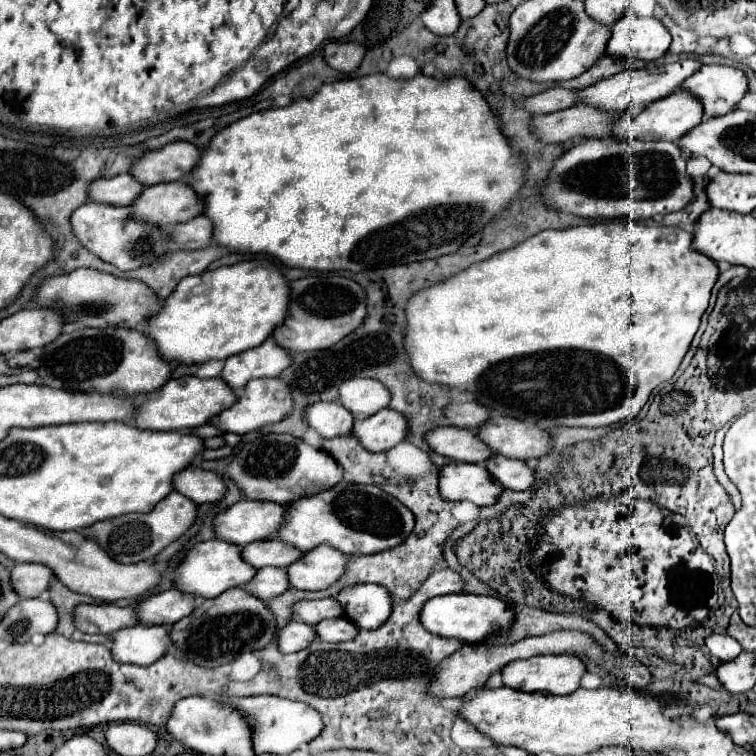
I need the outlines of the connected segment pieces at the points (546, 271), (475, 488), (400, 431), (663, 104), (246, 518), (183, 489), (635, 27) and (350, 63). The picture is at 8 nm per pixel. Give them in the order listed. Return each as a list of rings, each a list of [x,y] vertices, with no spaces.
[[[608,221],[596,225],[580,225],[570,229],[546,229],[524,243],[496,253],[490,259],[468,267],[466,271],[454,275],[452,279],[432,285],[408,301],[406,305],[406,351],[412,363],[414,373],[428,381],[448,387],[460,387],[474,393],[478,403],[486,405],[494,415],[518,417],[524,421],[540,421],[552,417],[558,425],[576,425],[576,427],[608,427],[626,417],[638,415],[638,411],[648,403],[650,393],[664,381],[672,379],[678,371],[684,355],[688,353],[694,335],[700,327],[702,315],[708,309],[708,299],[714,283],[718,281],[718,265],[692,249],[692,233],[678,227],[664,225],[644,225],[634,221]]]
[[[448,463],[440,469],[440,495],[448,501],[472,501],[478,507],[494,505],[504,491],[504,485],[500,481],[492,479],[492,475],[482,465],[470,465],[470,463]]]
[[[380,409],[372,417],[356,421],[352,433],[368,451],[380,453],[404,441],[404,433],[408,433],[408,423],[394,409]]]
[[[678,89],[668,97],[654,101],[652,105],[646,105],[638,115],[634,115],[632,111],[626,111],[622,119],[616,123],[614,135],[624,139],[642,139],[642,141],[660,141],[660,139],[678,141],[680,137],[684,137],[684,133],[688,133],[688,129],[694,129],[696,125],[700,125],[702,119],[704,119],[704,107],[700,107],[700,101],[684,93],[684,89]]]
[[[238,501],[214,519],[214,531],[220,539],[234,545],[260,541],[258,537],[274,537],[286,517],[286,507],[264,501]]]
[[[190,465],[174,477],[174,491],[190,497],[198,505],[216,503],[226,495],[226,477]]]
[[[626,13],[614,27],[606,45],[606,55],[654,61],[670,47],[670,33],[656,17]]]
[[[328,41],[324,45],[326,63],[340,73],[356,71],[364,59],[364,53],[366,53],[366,47],[354,41]]]

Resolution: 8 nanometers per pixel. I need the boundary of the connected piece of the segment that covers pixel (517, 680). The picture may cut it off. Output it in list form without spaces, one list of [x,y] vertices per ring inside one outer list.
[[[538,655],[532,659],[518,659],[502,669],[504,685],[518,691],[544,691],[550,695],[568,695],[580,687],[586,665],[576,655]]]

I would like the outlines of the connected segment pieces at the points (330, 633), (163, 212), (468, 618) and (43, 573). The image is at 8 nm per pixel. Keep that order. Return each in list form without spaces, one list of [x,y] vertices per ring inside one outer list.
[[[346,617],[320,621],[314,629],[322,641],[330,641],[330,643],[352,641],[352,637],[356,637],[356,633],[358,633],[356,625],[352,625],[352,621],[348,621]]]
[[[172,181],[172,185],[152,185],[134,201],[134,217],[160,227],[190,221],[204,213],[204,199],[188,181]]]
[[[458,593],[458,595],[442,595],[436,599],[430,599],[422,613],[420,621],[422,625],[440,637],[454,637],[464,643],[480,643],[486,641],[490,633],[506,633],[506,629],[512,629],[512,621],[516,619],[516,611],[508,607],[502,599],[498,597],[486,597],[486,595],[468,595],[468,593]]]
[[[16,563],[12,567],[12,587],[20,597],[40,597],[52,583],[52,569],[40,563]]]

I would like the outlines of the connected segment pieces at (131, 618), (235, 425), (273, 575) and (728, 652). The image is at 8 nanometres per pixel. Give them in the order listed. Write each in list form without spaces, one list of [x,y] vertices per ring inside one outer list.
[[[112,603],[76,607],[76,627],[84,633],[112,635],[132,625],[140,625],[140,619],[134,607],[118,607]]]
[[[262,377],[262,379],[252,379],[240,393],[236,405],[222,411],[216,419],[212,419],[212,423],[222,431],[244,435],[264,425],[278,423],[284,417],[288,417],[288,413],[292,413],[292,393],[288,393],[288,385],[284,385],[280,377]]]
[[[264,567],[256,573],[256,577],[244,587],[248,593],[256,595],[258,599],[272,599],[278,597],[280,593],[284,593],[284,589],[288,589],[288,573],[284,573],[284,569],[276,569],[276,567]]]
[[[714,633],[714,635],[708,635],[706,637],[706,647],[710,649],[710,653],[720,659],[720,661],[728,661],[728,659],[734,659],[742,647],[736,639],[732,639],[728,633]]]

